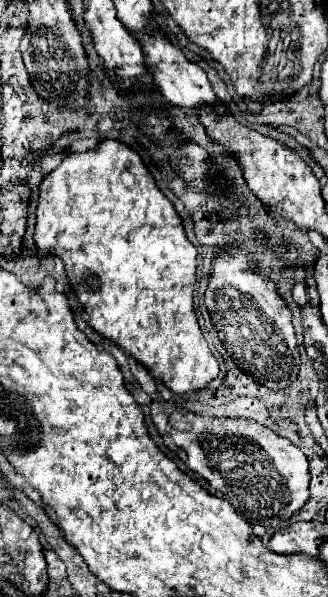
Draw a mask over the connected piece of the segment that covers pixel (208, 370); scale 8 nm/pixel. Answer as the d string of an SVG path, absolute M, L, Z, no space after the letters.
M101 140L93 150L65 156L63 162L43 178L39 186L39 206L37 206L37 228L35 228L35 242L43 254L53 254L63 260L65 274L79 298L79 302L85 306L85 312L89 314L89 326L101 336L117 344L123 352L127 352L131 358L135 358L143 368L147 368L157 380L161 380L173 394L185 396L191 392L201 392L207 388L211 380L219 376L219 364L213 358L209 344L203 338L203 332L199 328L197 316L193 312L193 288L195 288L195 270L197 270L197 250L187 240L183 232L181 218L177 216L173 204L165 198L165 194L157 188L151 172L141 162L141 156L131 150L129 146L117 142L117 140Z

